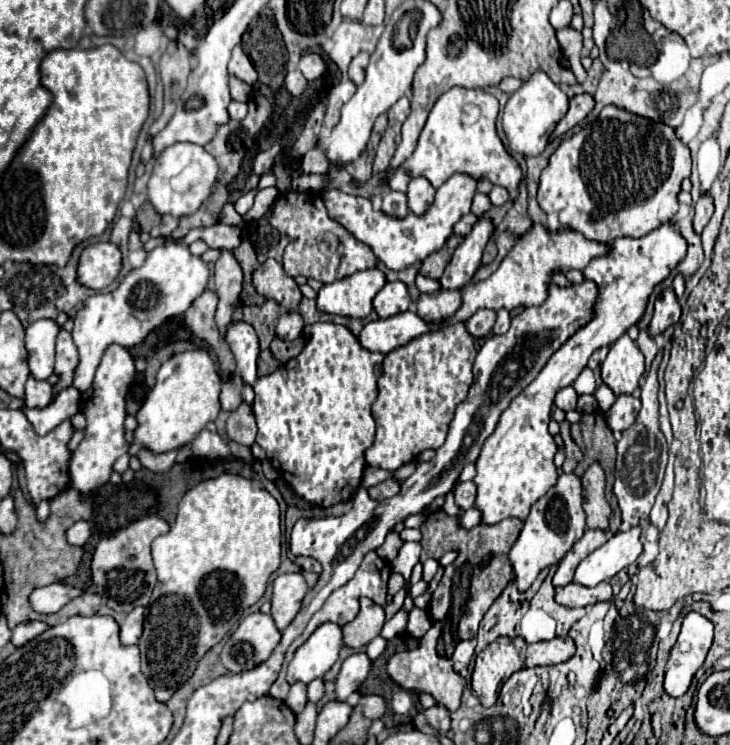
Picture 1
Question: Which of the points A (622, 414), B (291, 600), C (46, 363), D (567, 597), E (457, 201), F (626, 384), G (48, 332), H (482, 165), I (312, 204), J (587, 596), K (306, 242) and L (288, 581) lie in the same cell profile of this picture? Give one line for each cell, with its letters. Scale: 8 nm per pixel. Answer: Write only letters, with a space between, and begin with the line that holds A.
A
B L
C G
D J
E
F
H
I K

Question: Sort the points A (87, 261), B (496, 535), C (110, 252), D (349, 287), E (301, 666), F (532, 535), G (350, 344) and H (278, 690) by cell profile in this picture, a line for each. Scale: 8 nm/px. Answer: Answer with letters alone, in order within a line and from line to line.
A C
B
D
E
F
G
H

